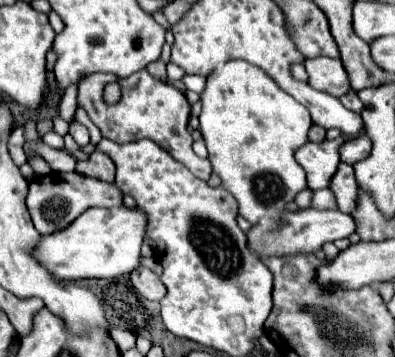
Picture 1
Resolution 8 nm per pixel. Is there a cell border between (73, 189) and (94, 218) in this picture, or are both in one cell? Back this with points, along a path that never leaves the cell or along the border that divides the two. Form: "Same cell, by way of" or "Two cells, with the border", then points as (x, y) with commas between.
Two cells, with the border (39, 235), (46, 235), (66, 228), (66, 226), (69, 226), (76, 218), (79, 218), (86, 210), (89, 210), (90, 208), (117, 208), (123, 205)

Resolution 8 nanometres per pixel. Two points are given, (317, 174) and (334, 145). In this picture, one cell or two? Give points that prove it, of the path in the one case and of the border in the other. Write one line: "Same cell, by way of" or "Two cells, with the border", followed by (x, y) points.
Same cell, by way of (323, 163)

